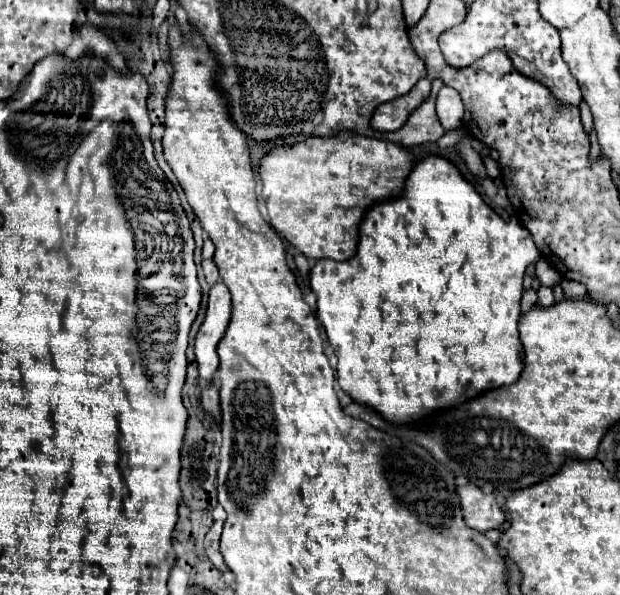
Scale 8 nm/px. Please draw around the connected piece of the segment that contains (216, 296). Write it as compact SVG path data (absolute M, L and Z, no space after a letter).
M217 283L209 291L207 315L195 337L195 357L199 363L199 375L213 383L215 373L219 369L217 343L221 341L231 319L231 295L223 283Z

